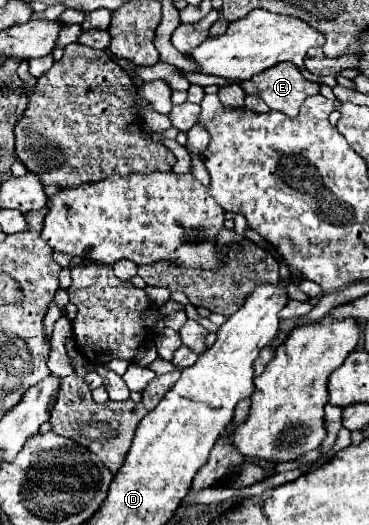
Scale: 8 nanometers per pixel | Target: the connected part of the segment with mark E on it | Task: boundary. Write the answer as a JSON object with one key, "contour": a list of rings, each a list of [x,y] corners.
{"contour":[[[272,66],[262,74],[242,82],[246,94],[260,96],[270,110],[280,110],[294,118],[308,96],[320,94],[320,84],[306,80],[296,66]]]}

